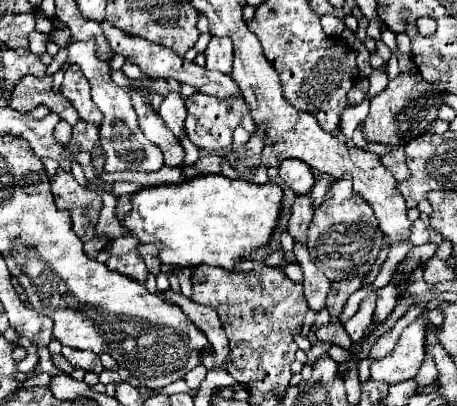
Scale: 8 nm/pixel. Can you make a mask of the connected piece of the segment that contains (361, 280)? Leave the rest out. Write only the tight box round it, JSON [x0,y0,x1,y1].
[326,274,366,316]

